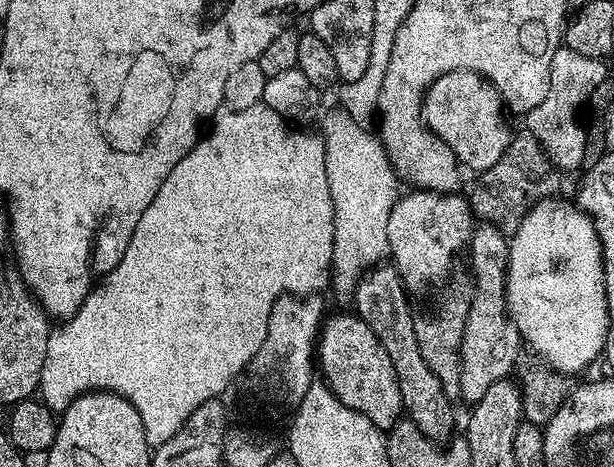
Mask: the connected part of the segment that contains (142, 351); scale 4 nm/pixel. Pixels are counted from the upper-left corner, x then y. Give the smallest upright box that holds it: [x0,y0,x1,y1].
[38,104,334,448]

